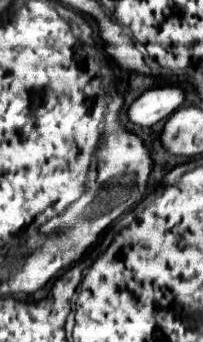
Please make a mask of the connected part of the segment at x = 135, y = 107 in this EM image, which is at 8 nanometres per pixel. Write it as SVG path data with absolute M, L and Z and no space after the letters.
M164 85L144 91L128 111L128 119L140 127L152 127L154 123L170 117L186 99L186 91L180 85Z

